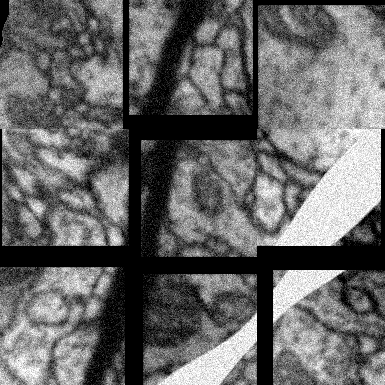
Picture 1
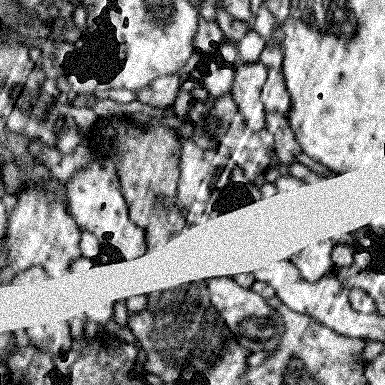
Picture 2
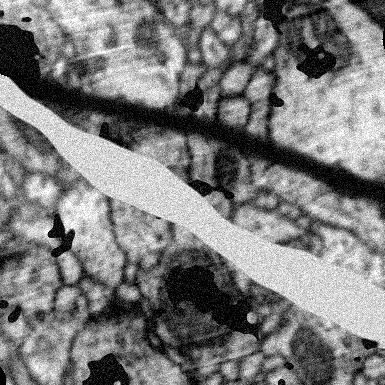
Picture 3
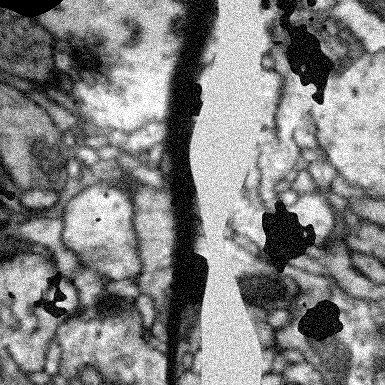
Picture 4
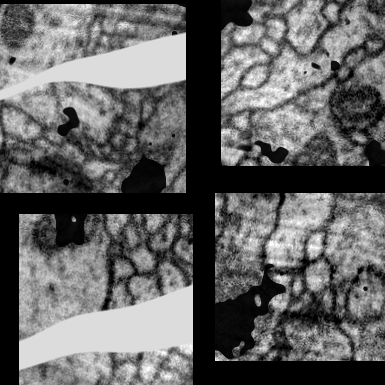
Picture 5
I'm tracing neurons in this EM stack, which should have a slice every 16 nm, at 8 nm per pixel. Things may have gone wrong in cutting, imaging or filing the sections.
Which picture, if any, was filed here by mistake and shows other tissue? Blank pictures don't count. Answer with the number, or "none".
none

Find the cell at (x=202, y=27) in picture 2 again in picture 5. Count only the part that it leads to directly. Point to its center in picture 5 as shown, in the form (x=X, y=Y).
(x=183, y=251)

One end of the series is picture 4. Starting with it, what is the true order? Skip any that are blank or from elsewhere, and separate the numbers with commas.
4, 3, 1, 5, 2

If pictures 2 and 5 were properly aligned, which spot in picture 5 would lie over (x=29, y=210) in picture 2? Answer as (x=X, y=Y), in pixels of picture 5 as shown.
(x=373, y=214)

